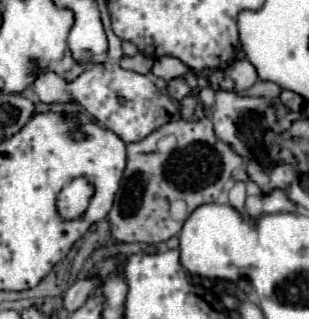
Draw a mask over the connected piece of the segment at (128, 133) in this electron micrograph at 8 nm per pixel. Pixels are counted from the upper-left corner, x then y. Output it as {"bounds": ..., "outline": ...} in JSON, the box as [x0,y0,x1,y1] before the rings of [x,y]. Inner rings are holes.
{"bounds":[33,61,177,143],"outline":[[[109,61],[93,65],[71,83],[47,69],[43,71],[43,75],[39,75],[39,79],[35,79],[33,91],[37,93],[41,103],[67,103],[67,101],[81,103],[87,109],[87,113],[95,117],[97,123],[111,129],[125,143],[135,143],[145,139],[153,131],[153,121],[157,117],[159,123],[177,117],[177,105],[173,105],[173,101],[153,85],[149,75],[127,71],[117,63],[109,63]],[[119,99],[123,99],[123,103]]]}

